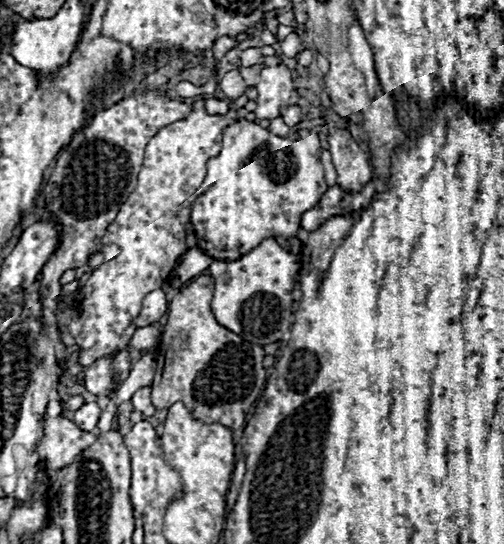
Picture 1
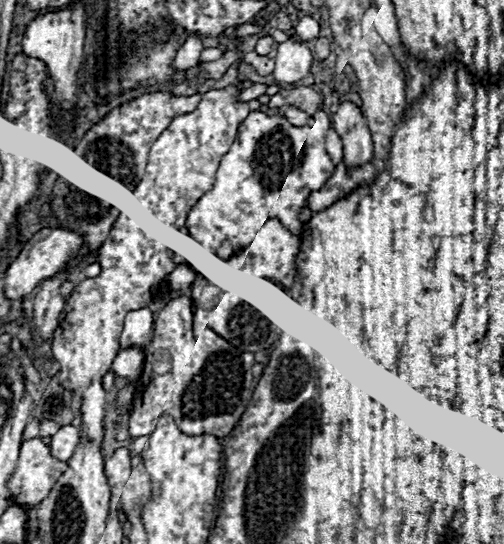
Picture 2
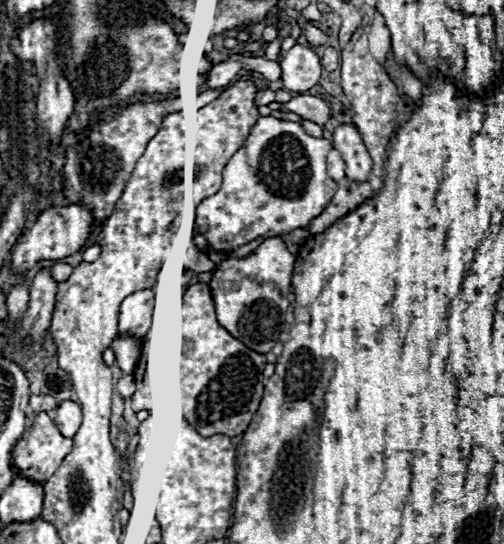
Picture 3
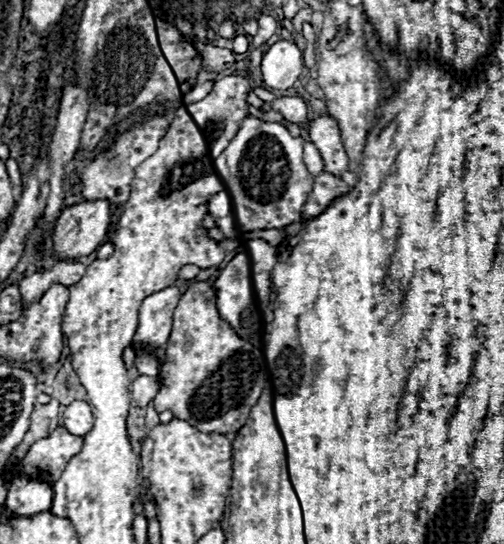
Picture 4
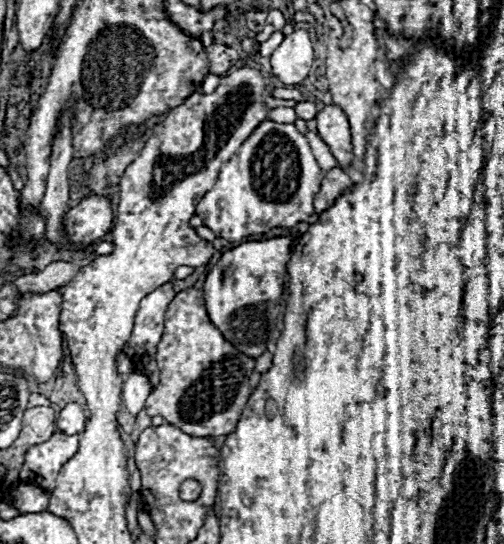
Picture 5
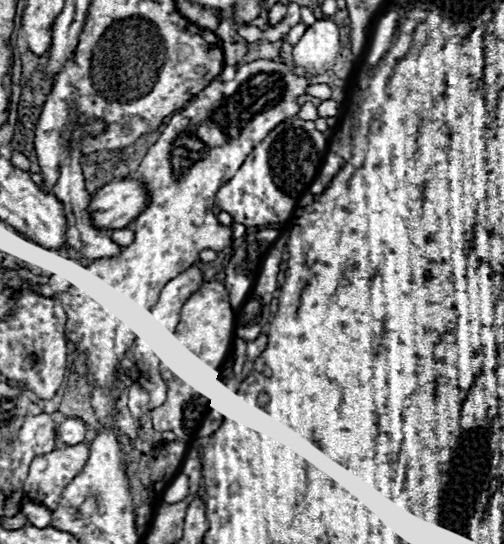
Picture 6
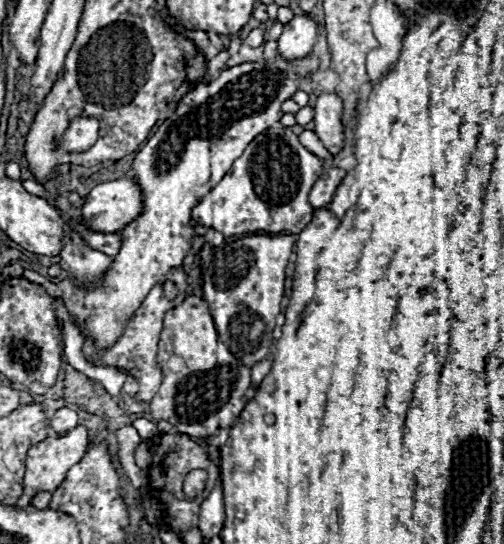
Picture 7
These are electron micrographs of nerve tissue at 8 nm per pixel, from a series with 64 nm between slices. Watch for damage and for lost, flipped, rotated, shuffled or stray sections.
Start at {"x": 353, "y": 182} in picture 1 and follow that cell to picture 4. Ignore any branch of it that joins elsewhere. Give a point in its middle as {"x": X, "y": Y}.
{"x": 324, "y": 132}

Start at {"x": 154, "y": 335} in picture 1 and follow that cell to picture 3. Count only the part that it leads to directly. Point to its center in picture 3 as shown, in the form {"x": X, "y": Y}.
{"x": 128, "y": 352}

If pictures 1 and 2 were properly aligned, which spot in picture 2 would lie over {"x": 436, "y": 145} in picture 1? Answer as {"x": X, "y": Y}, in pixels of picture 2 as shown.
{"x": 441, "y": 127}

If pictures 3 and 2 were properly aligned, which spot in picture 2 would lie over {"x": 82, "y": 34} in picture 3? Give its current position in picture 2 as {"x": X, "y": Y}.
{"x": 96, "y": 32}

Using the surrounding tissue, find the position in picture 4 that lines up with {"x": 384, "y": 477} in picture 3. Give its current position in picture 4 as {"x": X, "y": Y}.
{"x": 360, "y": 476}

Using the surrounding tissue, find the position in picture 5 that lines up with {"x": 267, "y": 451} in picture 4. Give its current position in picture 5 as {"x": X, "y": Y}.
{"x": 258, "y": 453}

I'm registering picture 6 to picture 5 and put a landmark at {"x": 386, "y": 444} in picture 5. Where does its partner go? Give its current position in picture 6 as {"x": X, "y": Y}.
{"x": 384, "y": 431}

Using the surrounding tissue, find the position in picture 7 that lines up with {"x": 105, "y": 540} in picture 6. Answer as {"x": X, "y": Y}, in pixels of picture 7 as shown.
{"x": 99, "y": 526}

